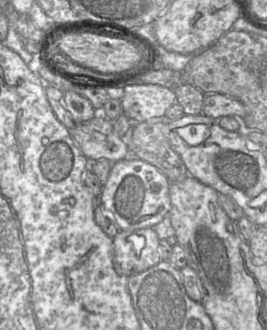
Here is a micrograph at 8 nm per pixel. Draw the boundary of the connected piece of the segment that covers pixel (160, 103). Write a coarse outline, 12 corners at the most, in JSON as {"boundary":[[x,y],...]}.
{"boundary":[[126,85],[122,113],[133,123],[165,119],[173,89]]}

